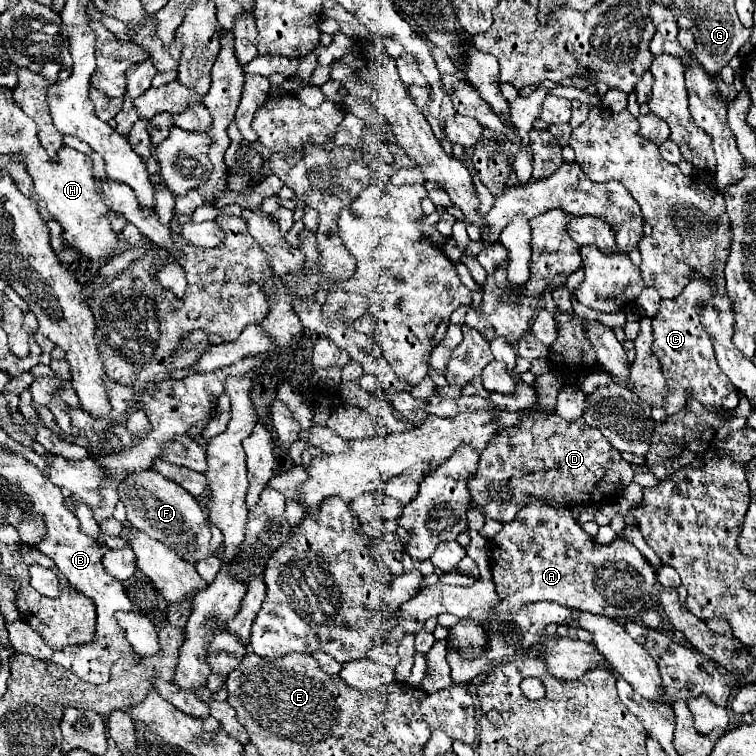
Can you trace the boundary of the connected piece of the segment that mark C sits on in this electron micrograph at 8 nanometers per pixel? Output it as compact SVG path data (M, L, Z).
M695 275L695 279L683 289L681 295L677 295L675 299L663 299L657 317L653 319L653 353L661 361L663 375L677 381L685 381L685 385L691 387L693 397L699 403L717 409L735 409L739 405L737 389L733 387L733 383L729 383L729 379L725 379L725 375L721 375L711 339L699 321L699 307L711 295L711 283L701 275Z

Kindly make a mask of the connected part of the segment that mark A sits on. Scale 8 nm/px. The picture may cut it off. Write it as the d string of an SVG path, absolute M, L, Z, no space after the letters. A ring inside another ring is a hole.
M531 499L515 515L513 521L503 523L501 531L493 537L491 543L491 573L495 581L495 591L501 599L497 613L519 611L525 603L535 601L555 601L571 609L589 611L595 615L605 615L609 619L635 619L643 611L643 603L649 601L657 585L657 569L651 567L637 547L623 539L615 539L611 545L597 545L591 537L577 525L571 517L571 511L553 501Z

